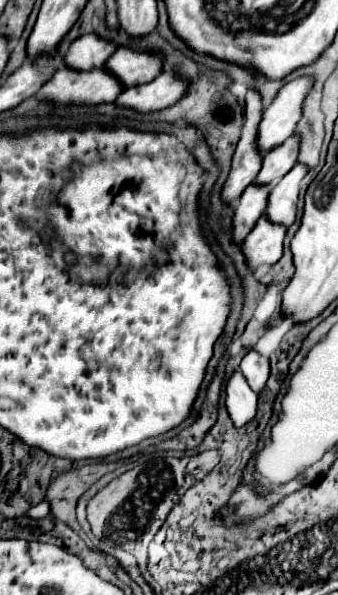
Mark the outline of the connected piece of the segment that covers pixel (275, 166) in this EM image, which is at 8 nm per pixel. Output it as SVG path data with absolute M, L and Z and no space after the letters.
M289 137L283 145L265 153L265 157L261 161L261 171L257 173L253 183L273 187L283 175L287 175L293 169L293 165L297 163L297 153L299 153L297 137Z

